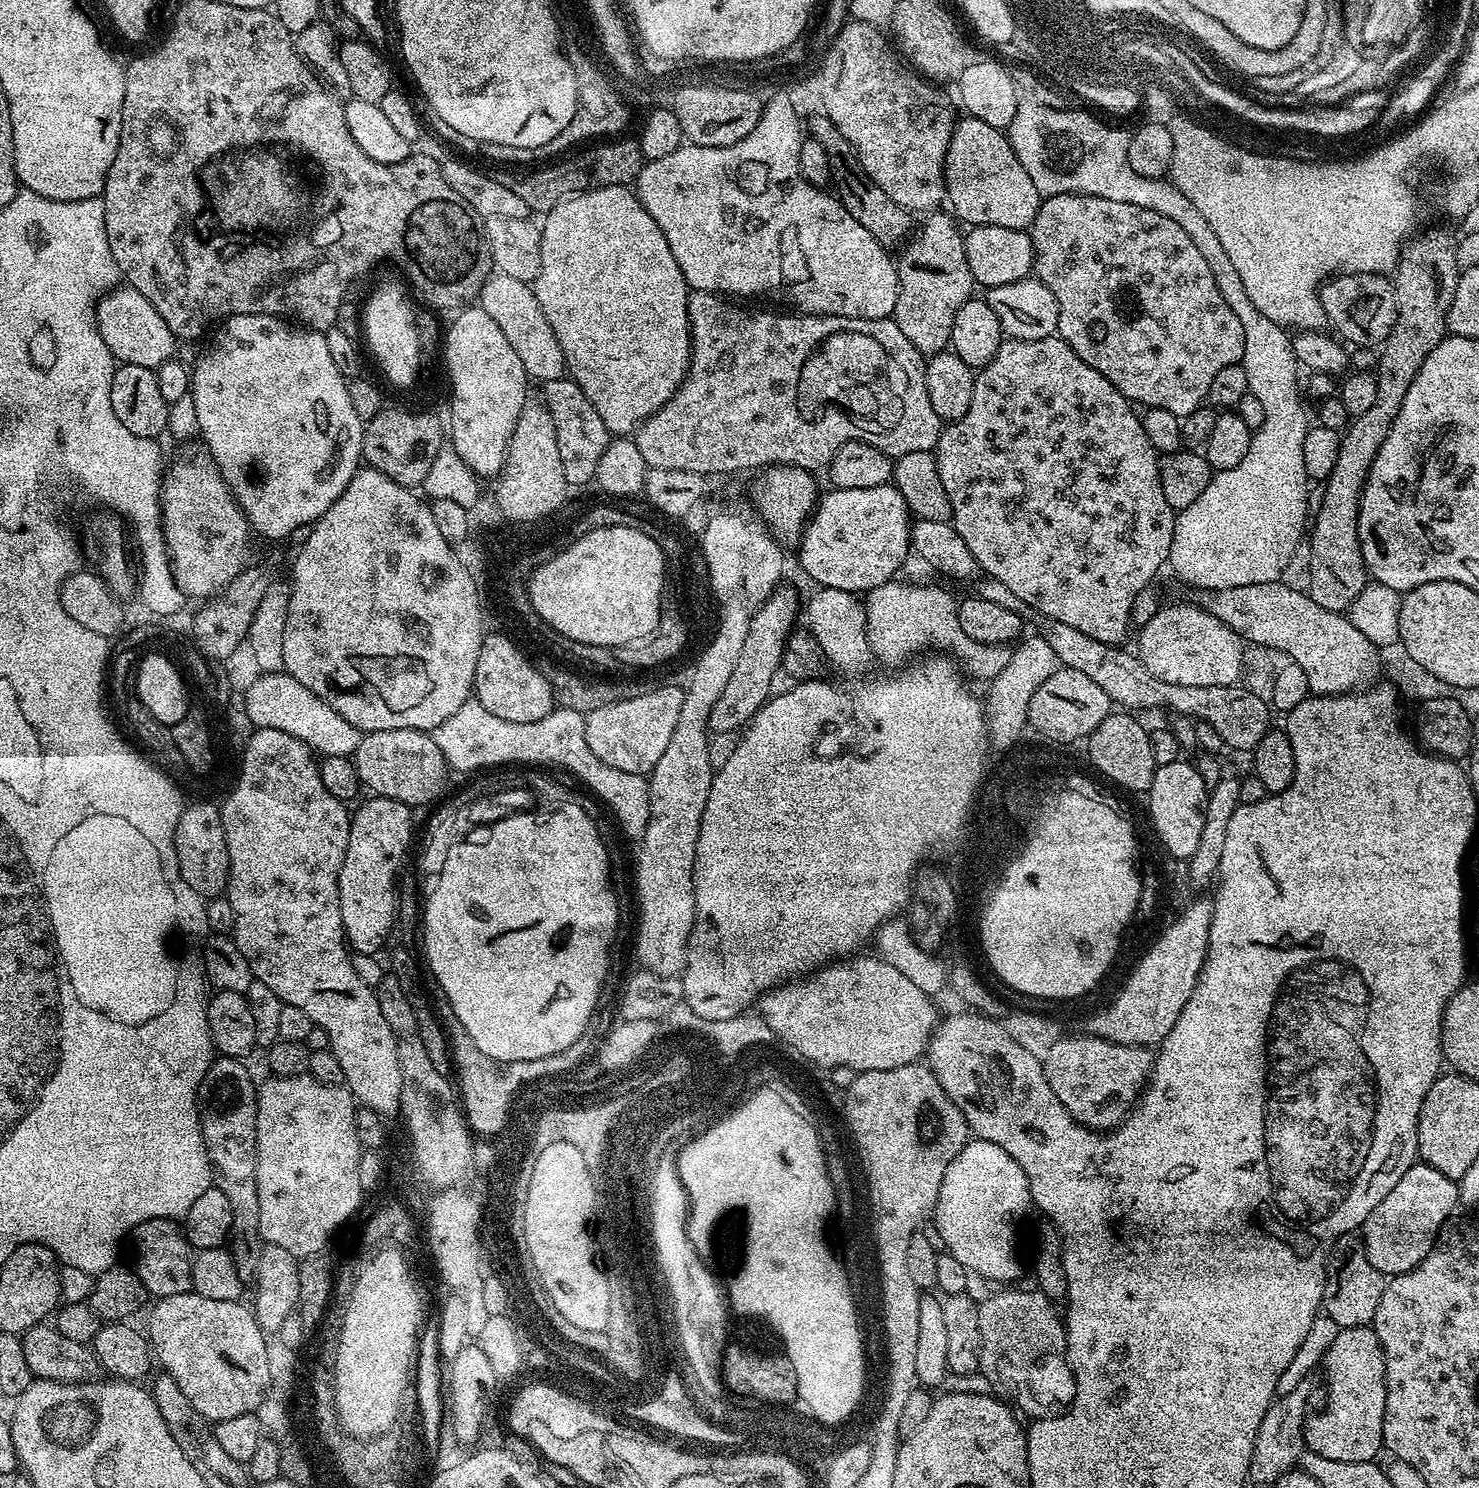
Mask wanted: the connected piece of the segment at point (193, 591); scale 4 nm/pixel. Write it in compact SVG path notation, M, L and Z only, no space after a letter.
M199 451L167 465L160 499L164 544L168 547L174 582L185 597L211 598L227 588L245 567L244 551L248 548L250 525L211 456L207 451Z

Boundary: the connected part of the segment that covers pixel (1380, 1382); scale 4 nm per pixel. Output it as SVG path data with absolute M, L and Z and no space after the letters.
M1371 1326L1341 1328L1338 1338L1326 1350L1322 1361L1322 1373L1328 1383L1328 1401L1317 1416L1309 1415L1304 1422L1303 1443L1307 1450L1324 1458L1339 1462L1375 1461L1384 1448L1384 1415L1386 1414L1386 1366L1382 1346Z

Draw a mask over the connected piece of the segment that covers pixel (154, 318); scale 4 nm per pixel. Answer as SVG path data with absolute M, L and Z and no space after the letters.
M117 286L99 301L96 323L102 334L102 342L106 342L120 364L146 366L155 370L162 362L173 359L175 352L172 351L178 347L170 326L162 322L162 314L158 314L158 310L154 310L154 306L150 306L150 302L131 286Z

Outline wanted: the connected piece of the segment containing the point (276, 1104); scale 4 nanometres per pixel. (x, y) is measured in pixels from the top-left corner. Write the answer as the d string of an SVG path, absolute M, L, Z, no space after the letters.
M311 1074L303 1076L272 1076L265 1084L256 1089L256 1153L258 1154L258 1206L260 1207L260 1233L264 1235L264 1244L282 1246L291 1256L303 1258L318 1256L325 1251L328 1239L360 1208L360 1195L366 1192L360 1182L360 1158L362 1145L356 1131L357 1101L347 1087L339 1084L324 1084Z

